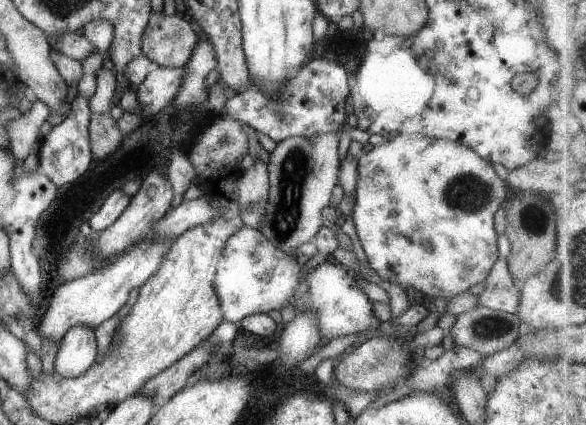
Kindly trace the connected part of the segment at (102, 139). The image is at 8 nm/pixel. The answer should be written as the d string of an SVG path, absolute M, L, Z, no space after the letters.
M108 113L90 114L87 129L91 154L96 160L102 160L112 153L123 137L116 121Z

